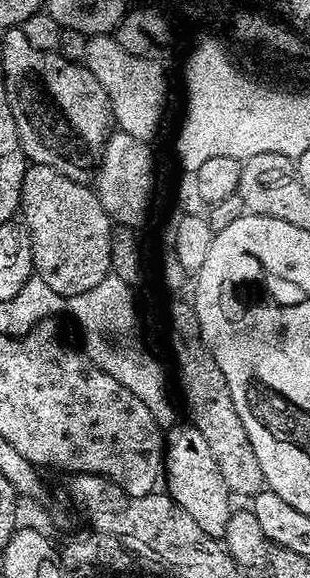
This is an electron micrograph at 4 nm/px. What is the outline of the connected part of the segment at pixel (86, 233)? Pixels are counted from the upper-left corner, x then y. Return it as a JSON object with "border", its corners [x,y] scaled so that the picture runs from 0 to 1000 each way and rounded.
{"border":[[[100,284],[68,315],[61,358],[100,407],[110,476],[200,512],[300,502],[365,464],[365,374],[281,322],[142,284]]]}

